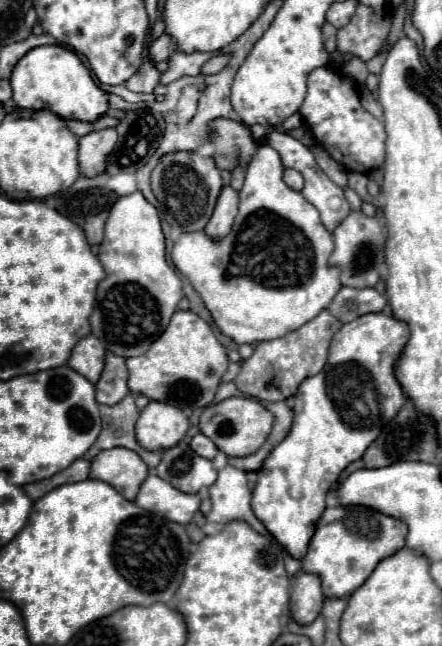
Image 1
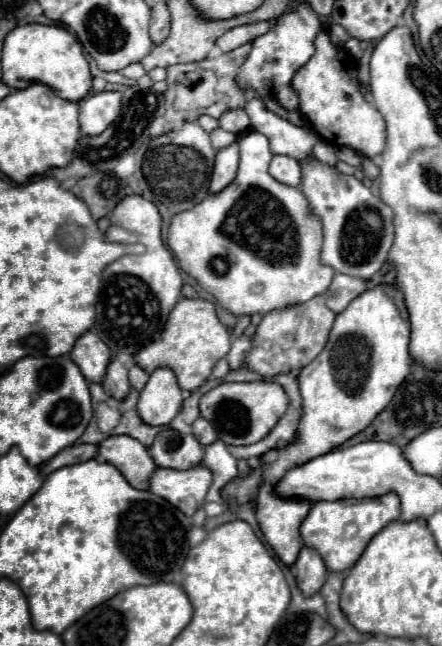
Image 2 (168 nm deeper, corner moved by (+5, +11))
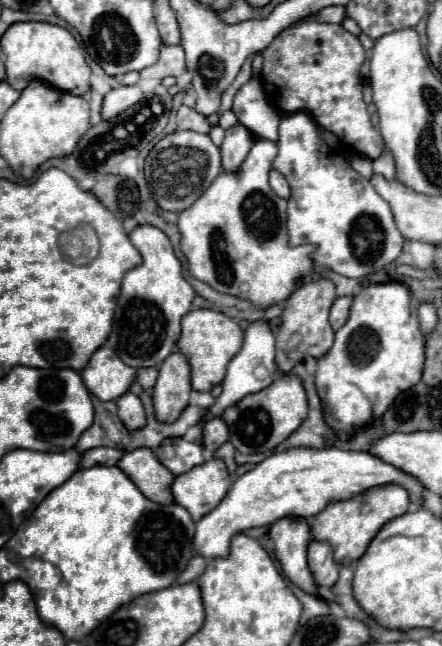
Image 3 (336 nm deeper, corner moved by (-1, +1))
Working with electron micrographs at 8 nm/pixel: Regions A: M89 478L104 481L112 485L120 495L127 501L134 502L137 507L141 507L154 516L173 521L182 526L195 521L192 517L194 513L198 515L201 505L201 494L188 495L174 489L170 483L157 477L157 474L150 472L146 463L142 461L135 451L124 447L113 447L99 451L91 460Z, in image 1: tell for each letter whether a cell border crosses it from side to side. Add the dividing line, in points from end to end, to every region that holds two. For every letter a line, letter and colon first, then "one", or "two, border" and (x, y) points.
A: two, border (150, 472), (139, 485), (133, 501)

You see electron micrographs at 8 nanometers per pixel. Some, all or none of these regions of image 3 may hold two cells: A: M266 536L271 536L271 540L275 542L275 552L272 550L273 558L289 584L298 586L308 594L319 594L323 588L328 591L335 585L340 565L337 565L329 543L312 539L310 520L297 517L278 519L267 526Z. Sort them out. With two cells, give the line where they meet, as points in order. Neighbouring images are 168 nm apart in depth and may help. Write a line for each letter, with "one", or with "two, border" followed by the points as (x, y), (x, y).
A: two, border (312, 539), (306, 550), (306, 561), (319, 591)

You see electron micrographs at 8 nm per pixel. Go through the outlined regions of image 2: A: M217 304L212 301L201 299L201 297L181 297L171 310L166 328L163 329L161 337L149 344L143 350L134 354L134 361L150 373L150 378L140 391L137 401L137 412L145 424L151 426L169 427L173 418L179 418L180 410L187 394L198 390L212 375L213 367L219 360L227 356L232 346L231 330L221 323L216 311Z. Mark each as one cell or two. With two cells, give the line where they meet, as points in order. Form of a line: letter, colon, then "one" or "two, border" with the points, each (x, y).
A: two, border (149, 372), (155, 367), (168, 367), (175, 375), (178, 385), (186, 392)

